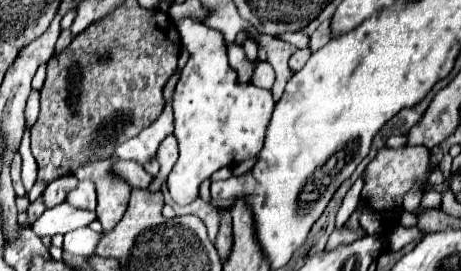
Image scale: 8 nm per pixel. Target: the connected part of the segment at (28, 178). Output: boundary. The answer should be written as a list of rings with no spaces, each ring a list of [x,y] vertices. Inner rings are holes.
[[[26,124],[18,150],[22,158],[21,178],[27,193],[32,189],[38,175],[38,166],[30,148],[30,131],[31,129]]]

